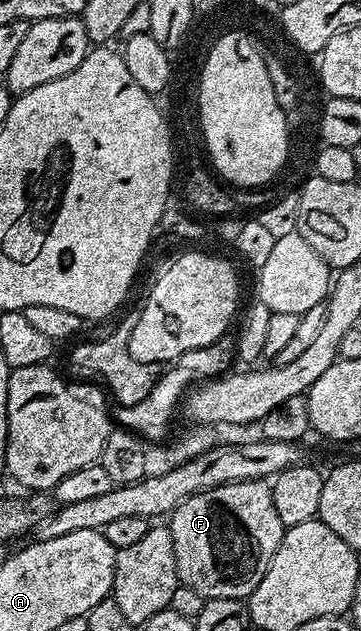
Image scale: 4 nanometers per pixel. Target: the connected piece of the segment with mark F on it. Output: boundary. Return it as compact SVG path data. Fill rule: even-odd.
M240 480L230 484L220 484L206 492L188 496L168 517L167 527L171 534L178 581L191 590L199 590L206 600L215 598L235 598L245 600L263 582L275 550L285 537L285 524L279 522L275 511L275 498L269 480Z

